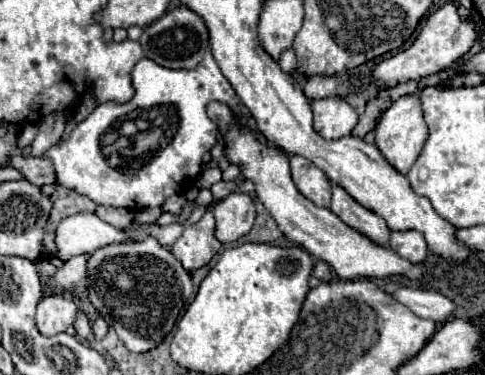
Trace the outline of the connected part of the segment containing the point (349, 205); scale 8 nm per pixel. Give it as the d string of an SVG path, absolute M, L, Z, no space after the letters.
M331 183L331 191L333 191L333 199L331 199L331 211L345 221L349 227L357 229L359 233L367 235L369 239L373 239L379 245L387 245L389 239L389 227L385 225L385 221L381 217L377 217L373 211L361 207L343 187Z

